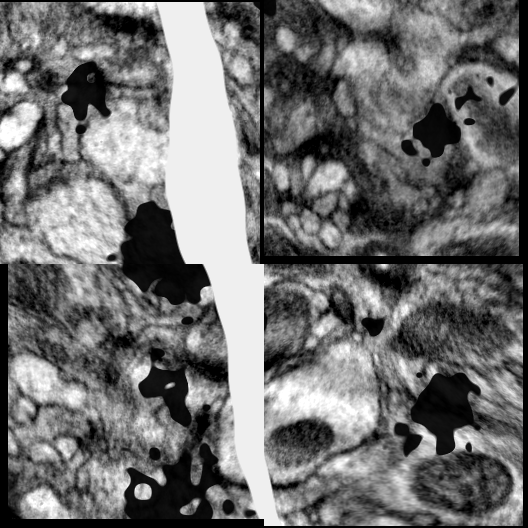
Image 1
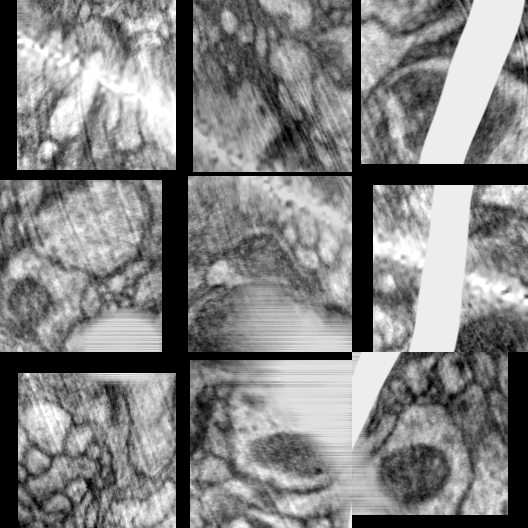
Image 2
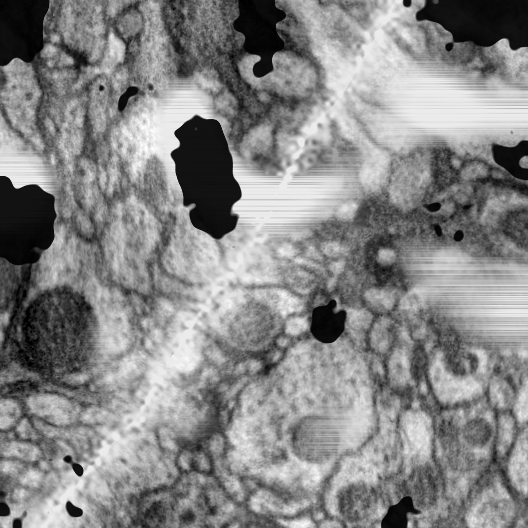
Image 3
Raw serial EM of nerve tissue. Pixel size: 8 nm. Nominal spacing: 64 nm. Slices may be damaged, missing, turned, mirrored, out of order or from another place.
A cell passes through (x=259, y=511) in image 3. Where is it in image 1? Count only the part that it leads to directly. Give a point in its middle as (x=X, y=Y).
(x=300, y=497)

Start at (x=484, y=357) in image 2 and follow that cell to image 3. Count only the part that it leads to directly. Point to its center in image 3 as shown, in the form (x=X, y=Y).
(x=502, y=396)

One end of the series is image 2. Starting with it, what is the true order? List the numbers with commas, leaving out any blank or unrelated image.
2, 1, 3

